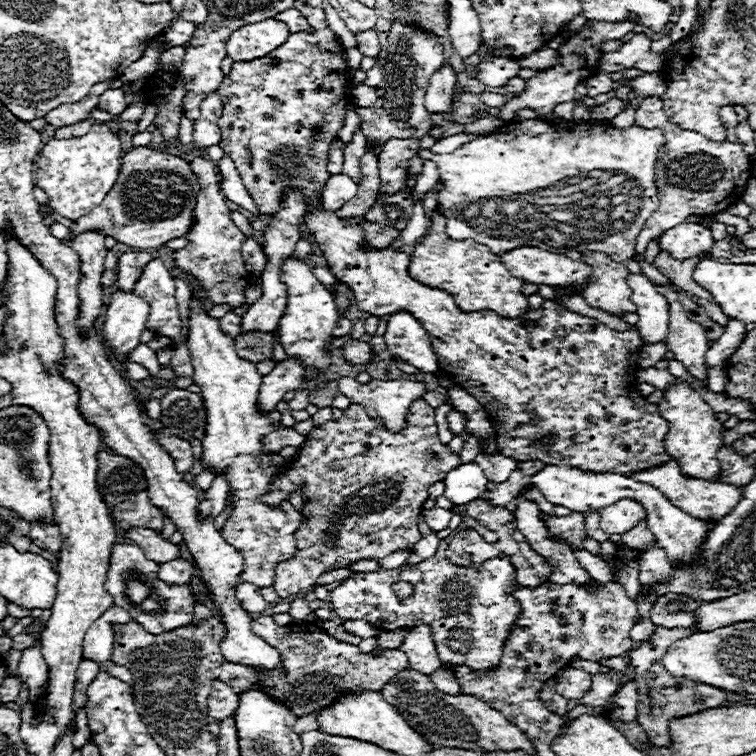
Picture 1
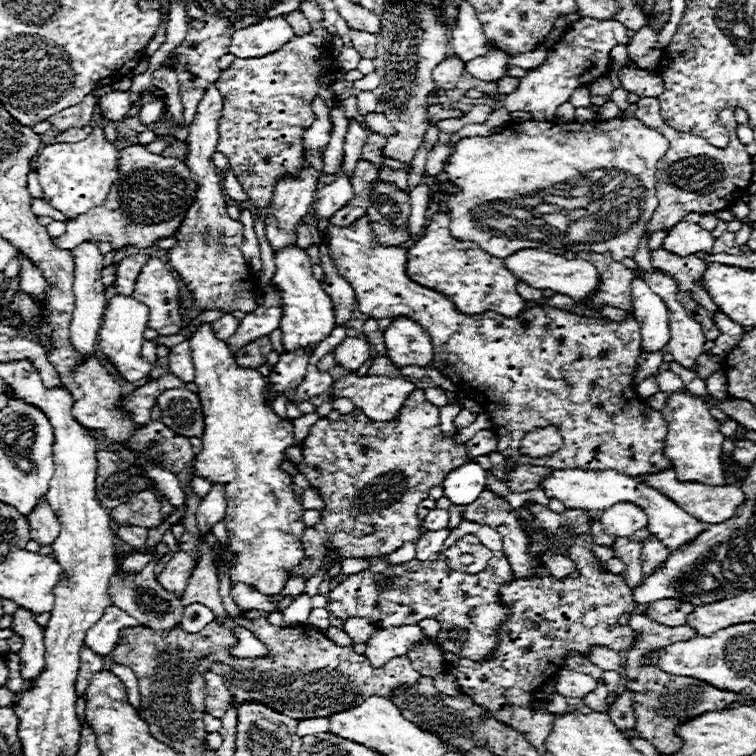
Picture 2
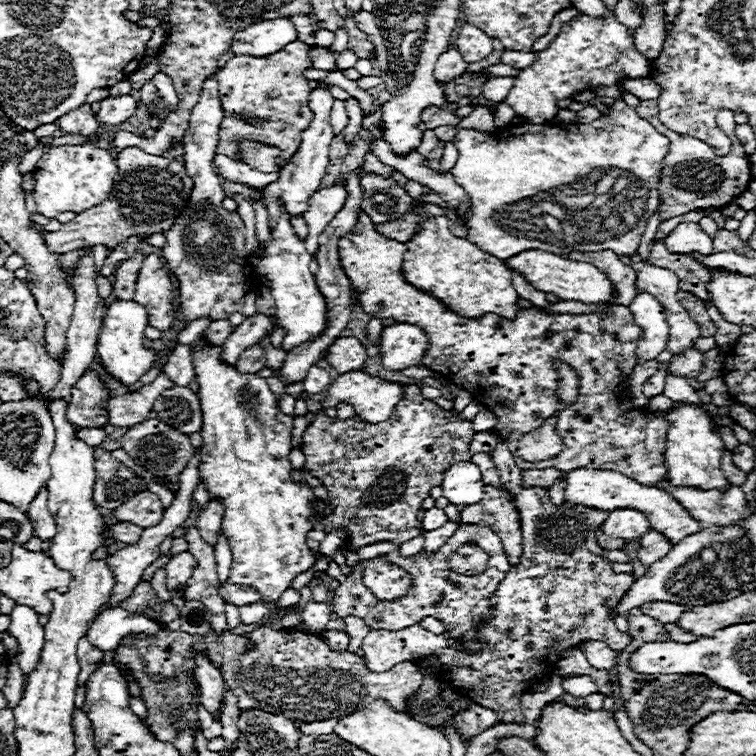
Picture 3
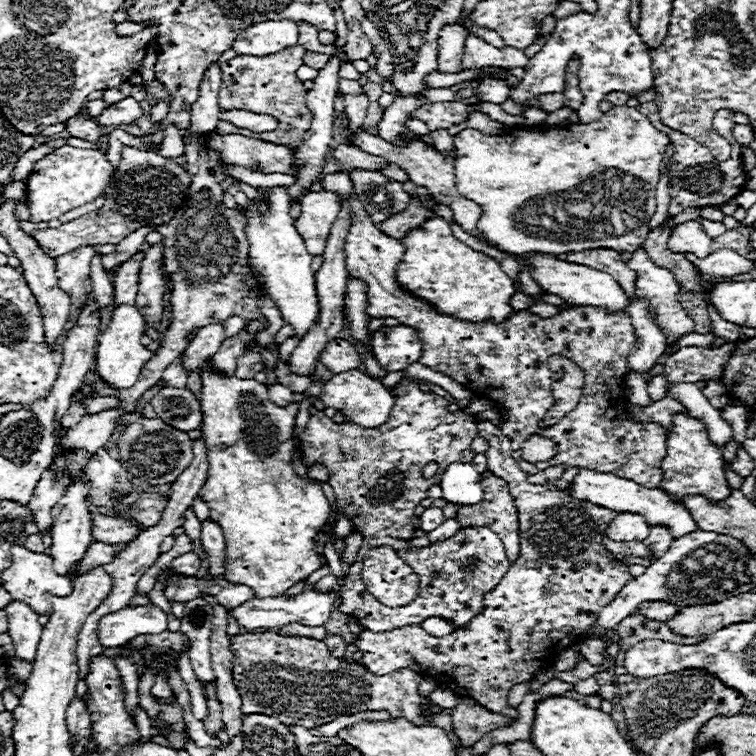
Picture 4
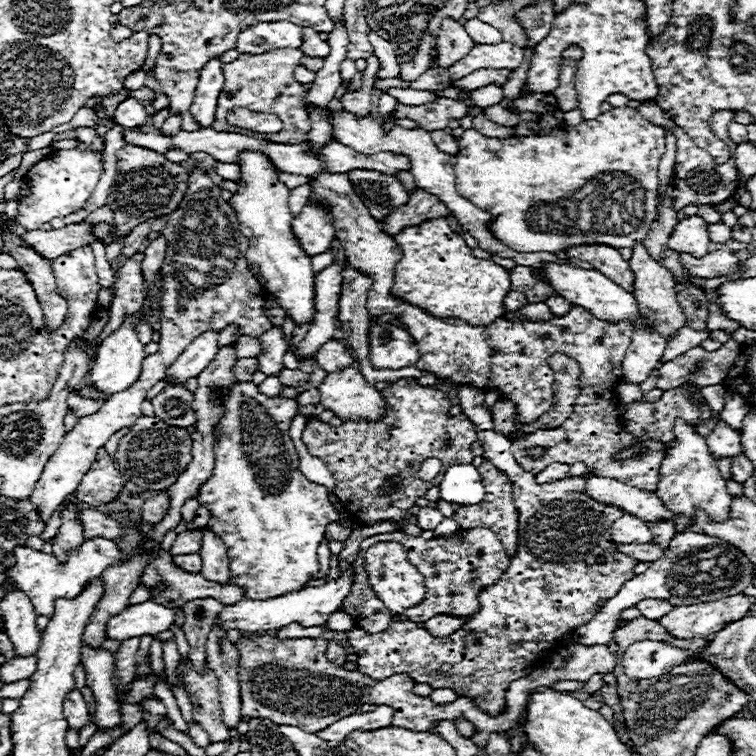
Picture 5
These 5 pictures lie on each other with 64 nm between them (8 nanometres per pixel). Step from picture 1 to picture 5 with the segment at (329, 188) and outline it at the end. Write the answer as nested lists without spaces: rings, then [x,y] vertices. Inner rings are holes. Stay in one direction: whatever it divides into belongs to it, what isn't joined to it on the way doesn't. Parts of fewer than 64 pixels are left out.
[[[306,202],[302,212],[294,218],[292,226],[306,254],[316,256],[328,250],[330,240],[334,236],[334,226],[330,220],[330,210],[324,204]]]

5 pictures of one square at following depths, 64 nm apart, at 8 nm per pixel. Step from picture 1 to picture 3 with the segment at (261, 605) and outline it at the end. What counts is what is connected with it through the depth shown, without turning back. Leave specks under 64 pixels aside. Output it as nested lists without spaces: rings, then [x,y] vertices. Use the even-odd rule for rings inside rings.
[[[224,584],[218,588],[224,600],[236,604],[236,606],[248,606],[254,602],[262,602],[264,598],[250,586],[234,586],[234,584]],[[288,588],[283,592],[281,597],[274,602],[274,605],[277,607],[288,607],[294,605],[298,602],[298,591]]]

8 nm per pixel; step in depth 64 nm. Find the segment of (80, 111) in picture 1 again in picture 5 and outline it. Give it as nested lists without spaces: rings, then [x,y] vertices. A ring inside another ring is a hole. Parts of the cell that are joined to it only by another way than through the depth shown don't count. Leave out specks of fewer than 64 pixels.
[[[82,126],[82,128],[76,128],[76,138],[80,140],[80,142],[84,142],[86,146],[92,146],[96,152],[104,152],[104,138],[96,132],[96,128],[92,126],[92,128],[88,128],[88,126]]]

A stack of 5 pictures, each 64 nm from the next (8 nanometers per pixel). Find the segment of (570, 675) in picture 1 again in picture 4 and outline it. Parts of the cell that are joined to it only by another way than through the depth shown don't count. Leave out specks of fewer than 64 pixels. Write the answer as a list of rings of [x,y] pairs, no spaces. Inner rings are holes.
[[[586,678],[586,680],[578,680],[574,682],[574,692],[582,694],[582,696],[590,696],[590,694],[596,694],[598,692],[598,682],[594,678]]]

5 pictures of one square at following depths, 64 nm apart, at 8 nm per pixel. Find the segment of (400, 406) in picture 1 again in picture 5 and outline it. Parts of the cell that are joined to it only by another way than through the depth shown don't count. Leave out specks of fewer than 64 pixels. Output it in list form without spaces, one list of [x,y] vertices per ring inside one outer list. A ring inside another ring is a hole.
[[[346,368],[340,372],[330,372],[324,382],[320,384],[320,404],[326,410],[332,410],[338,418],[346,420],[354,420],[354,422],[382,422],[386,416],[386,400],[382,396],[380,390],[376,390],[374,384],[368,384],[364,380],[364,376],[354,370],[354,368]]]

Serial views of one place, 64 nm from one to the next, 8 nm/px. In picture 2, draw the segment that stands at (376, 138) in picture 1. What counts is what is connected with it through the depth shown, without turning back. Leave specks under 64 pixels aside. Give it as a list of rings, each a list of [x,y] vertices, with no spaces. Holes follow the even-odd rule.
[[[370,112],[364,116],[364,126],[372,132],[378,132],[380,136],[390,136],[390,134],[396,134],[394,132],[394,126],[386,120],[386,116],[382,112]]]

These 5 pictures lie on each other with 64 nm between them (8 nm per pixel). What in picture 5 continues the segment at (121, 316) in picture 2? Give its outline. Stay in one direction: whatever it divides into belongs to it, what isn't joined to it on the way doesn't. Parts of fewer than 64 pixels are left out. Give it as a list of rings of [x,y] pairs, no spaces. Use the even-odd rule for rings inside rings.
[[[130,314],[124,318],[122,326],[118,330],[114,330],[110,336],[106,336],[100,346],[98,346],[98,356],[92,364],[92,370],[90,370],[90,382],[106,392],[106,394],[116,394],[120,390],[126,390],[130,388],[138,376],[140,376],[140,368],[142,368],[142,360],[146,358],[146,352],[144,352],[144,346],[140,344],[138,340],[138,334],[134,330],[134,326],[138,324],[138,316],[136,314]]]

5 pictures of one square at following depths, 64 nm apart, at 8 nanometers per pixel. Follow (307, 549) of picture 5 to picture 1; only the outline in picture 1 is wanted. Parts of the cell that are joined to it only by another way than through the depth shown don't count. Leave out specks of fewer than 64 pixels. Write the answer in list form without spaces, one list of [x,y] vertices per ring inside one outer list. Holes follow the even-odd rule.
[[[192,292],[190,298],[190,314],[188,314],[188,352],[192,356],[192,366],[194,366],[194,380],[202,388],[202,400],[206,402],[206,438],[202,438],[202,464],[204,468],[214,468],[216,472],[228,468],[228,478],[230,478],[230,490],[234,492],[232,500],[232,514],[226,520],[222,528],[222,536],[226,542],[230,542],[244,558],[244,568],[242,568],[242,582],[252,582],[258,588],[274,586],[274,570],[278,562],[284,562],[286,558],[292,558],[296,552],[296,542],[294,542],[294,530],[300,526],[300,512],[290,504],[284,502],[282,508],[268,508],[262,504],[258,498],[268,492],[268,486],[272,484],[272,478],[276,476],[276,470],[268,464],[270,452],[280,452],[284,446],[296,446],[300,448],[306,442],[306,436],[298,434],[294,428],[284,428],[284,426],[272,426],[266,414],[260,414],[256,410],[256,396],[262,384],[262,374],[256,372],[256,366],[244,358],[240,358],[234,350],[234,338],[224,334],[220,330],[220,322],[216,318],[210,318],[206,308],[204,308],[204,298],[200,298],[196,292]],[[266,436],[264,446],[260,444],[260,438]]]

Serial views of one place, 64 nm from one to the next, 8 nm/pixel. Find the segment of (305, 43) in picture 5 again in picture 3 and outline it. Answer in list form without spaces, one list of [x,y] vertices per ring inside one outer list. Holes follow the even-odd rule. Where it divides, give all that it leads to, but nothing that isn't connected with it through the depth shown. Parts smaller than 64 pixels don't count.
[[[296,14],[296,16],[292,16],[290,20],[294,22],[298,40],[302,40],[302,42],[310,42],[310,46],[314,46],[314,30],[312,30],[310,18],[308,18],[308,16],[302,16],[302,14]]]

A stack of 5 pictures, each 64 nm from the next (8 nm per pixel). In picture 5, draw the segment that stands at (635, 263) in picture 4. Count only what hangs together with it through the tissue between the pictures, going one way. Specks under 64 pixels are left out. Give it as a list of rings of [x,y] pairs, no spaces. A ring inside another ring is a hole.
[[[642,242],[634,244],[628,266],[634,270],[634,292],[632,294],[634,298],[638,298],[638,310],[642,310],[642,316],[654,324],[658,334],[662,334],[664,338],[674,338],[678,330],[686,326],[686,316],[676,302],[676,280],[672,272],[666,270],[662,264],[658,264],[654,258],[650,258]]]

